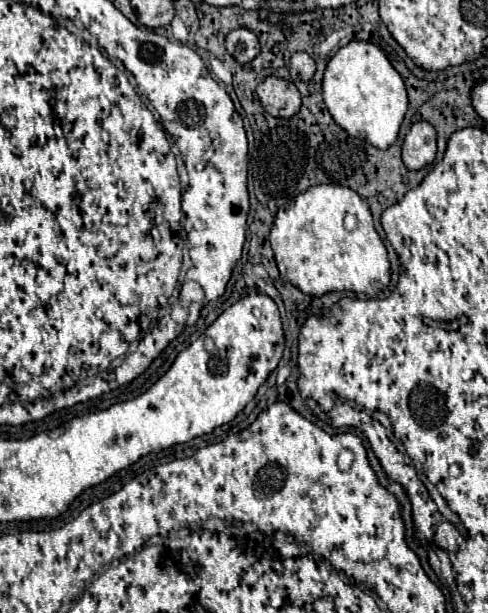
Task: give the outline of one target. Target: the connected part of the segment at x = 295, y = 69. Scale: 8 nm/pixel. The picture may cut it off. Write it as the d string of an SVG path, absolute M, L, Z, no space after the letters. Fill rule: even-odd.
M297 51L291 55L289 71L293 77L299 77L301 81L309 81L315 75L315 61L305 51Z

